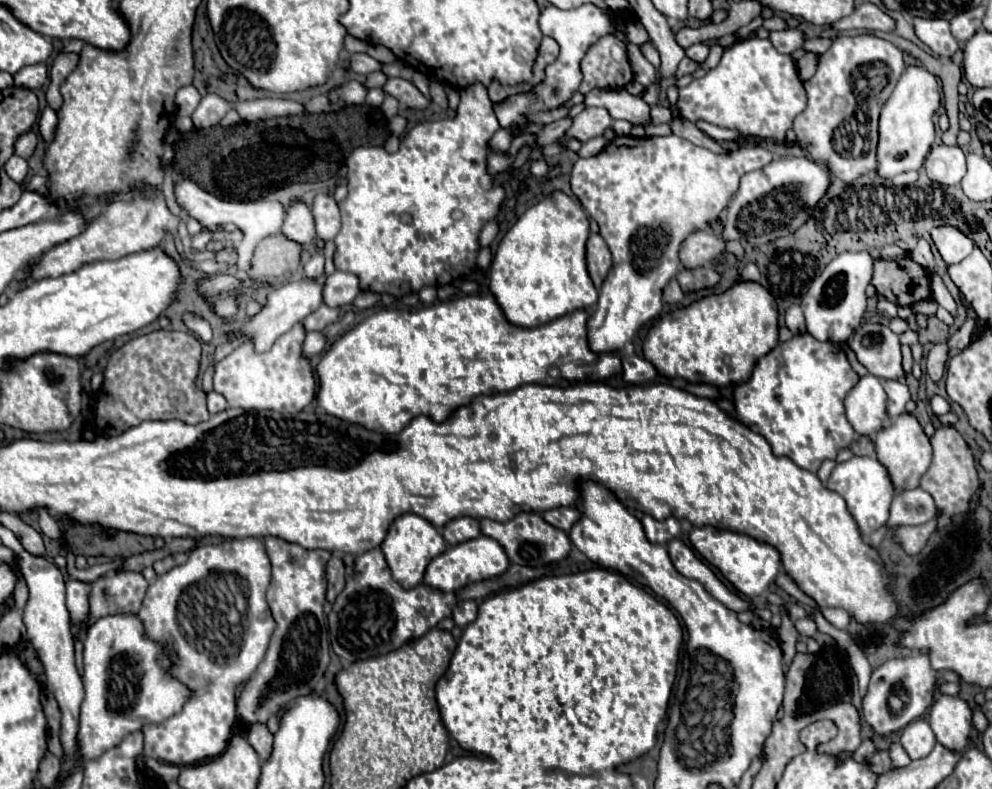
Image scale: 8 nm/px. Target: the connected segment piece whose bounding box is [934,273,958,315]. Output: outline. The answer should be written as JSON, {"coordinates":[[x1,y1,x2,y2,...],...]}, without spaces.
{"coordinates":[[934,273,934,301,940,305,940,307,944,307,944,309,948,309,952,315,956,315,956,309,958,309,958,303,954,301,954,297,950,297,950,293,948,293,948,289,944,287,944,283,942,283,942,279]]}

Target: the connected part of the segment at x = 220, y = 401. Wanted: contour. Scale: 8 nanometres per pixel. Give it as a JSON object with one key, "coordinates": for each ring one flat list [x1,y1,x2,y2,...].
{"coordinates":[[210,391,208,393,208,411,214,415,214,413,218,413,218,411,224,411,228,405,226,405,226,399,224,399,224,395,220,395,220,393,216,393,216,391]]}

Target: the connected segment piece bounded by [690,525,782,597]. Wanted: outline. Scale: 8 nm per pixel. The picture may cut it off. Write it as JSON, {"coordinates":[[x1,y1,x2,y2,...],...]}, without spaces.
{"coordinates":[[694,527,690,533,692,547,710,563,714,565,734,587,746,597,760,595,776,577,780,571,780,555,772,545,760,543,748,535,722,531,716,527]]}

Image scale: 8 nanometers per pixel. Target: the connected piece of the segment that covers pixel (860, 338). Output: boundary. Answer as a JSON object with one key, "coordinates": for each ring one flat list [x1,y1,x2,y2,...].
{"coordinates":[[862,323,850,339,850,349,868,369,868,373,880,379,900,381,906,375,902,369,898,335,886,325]]}

